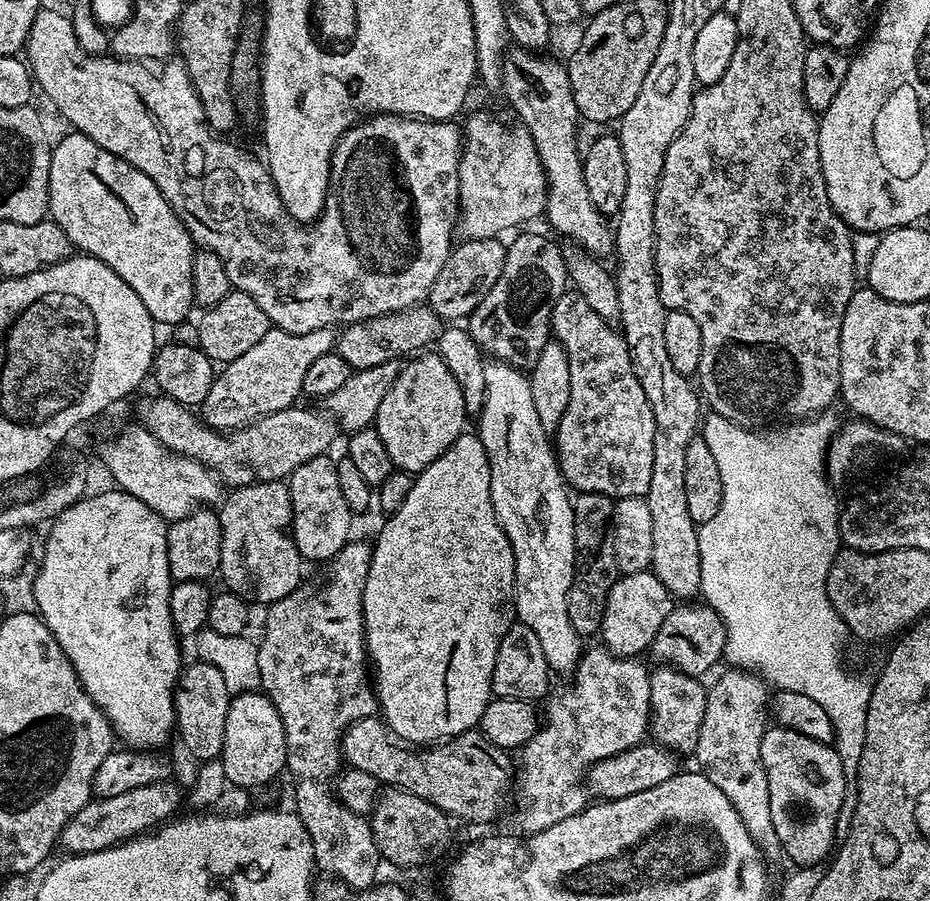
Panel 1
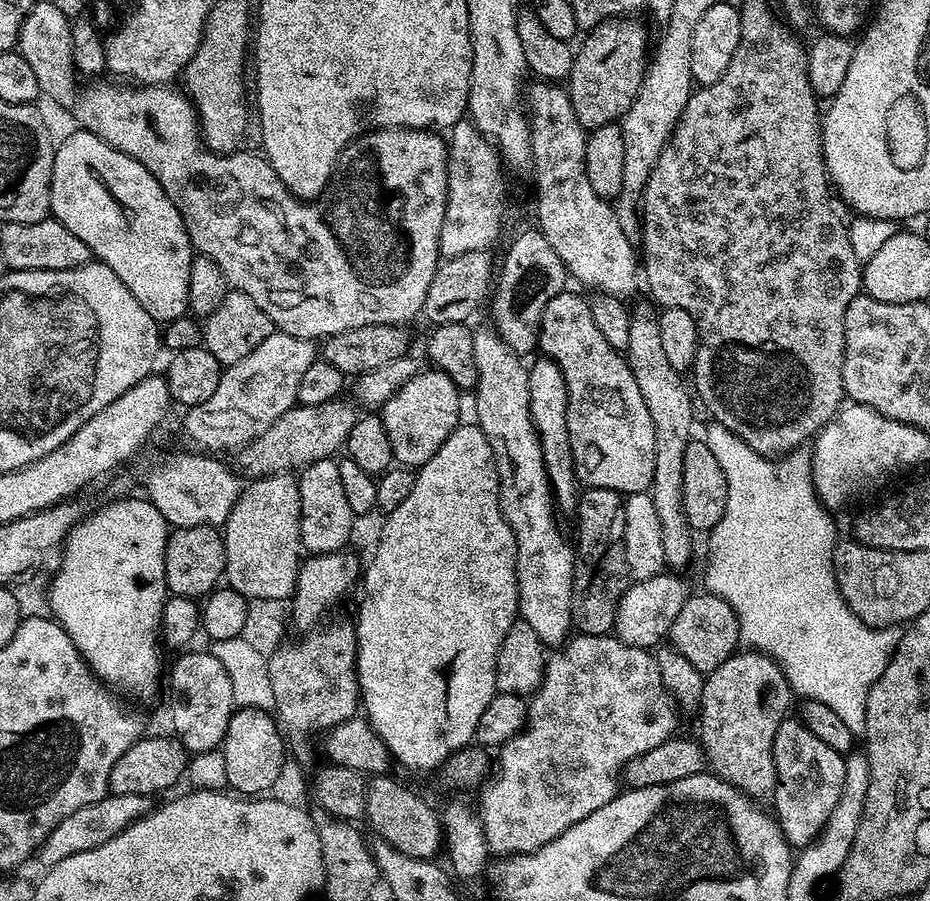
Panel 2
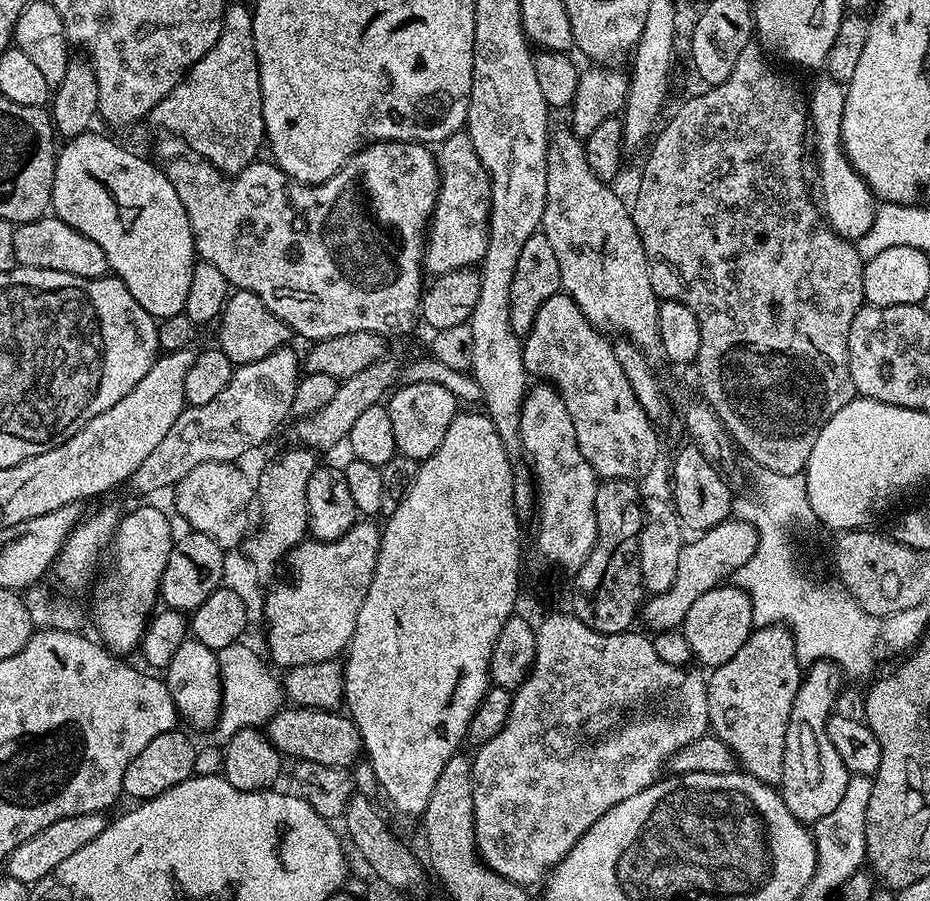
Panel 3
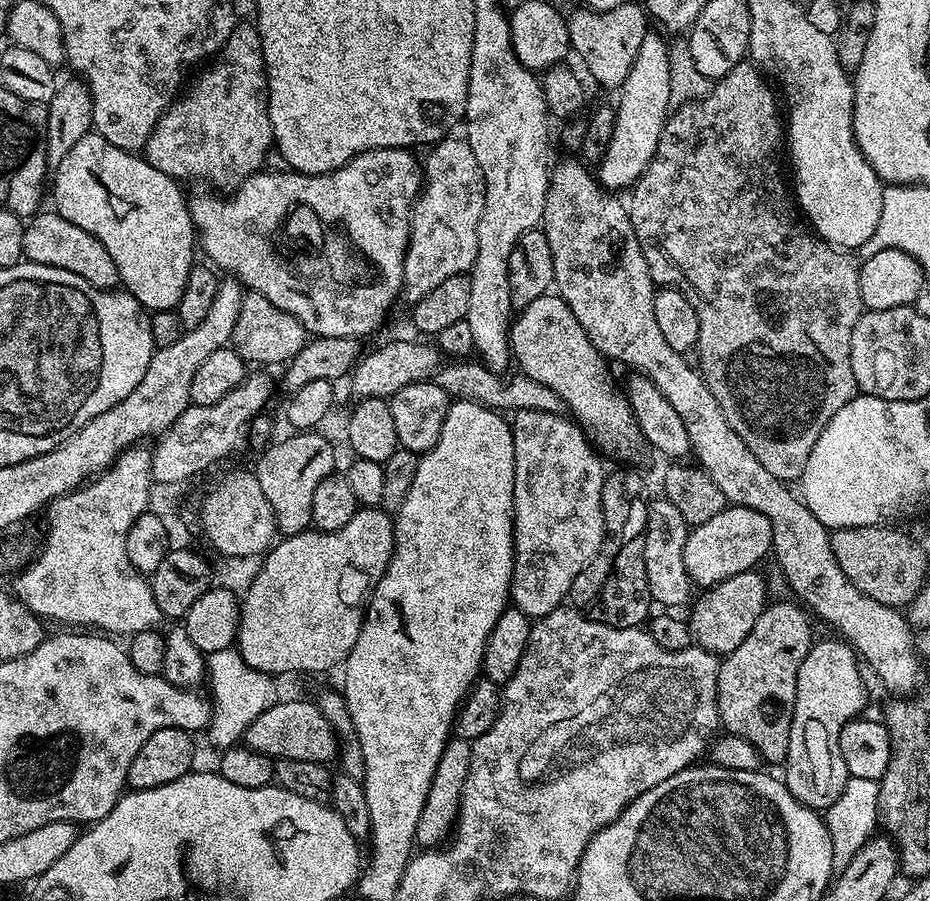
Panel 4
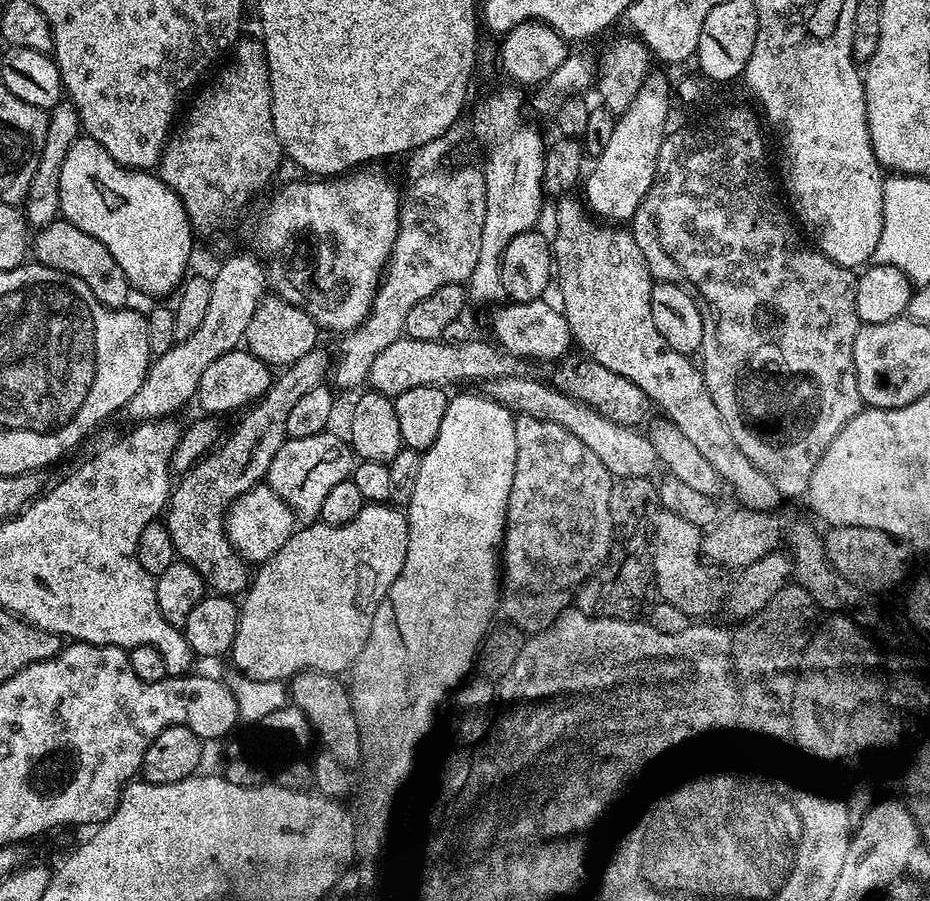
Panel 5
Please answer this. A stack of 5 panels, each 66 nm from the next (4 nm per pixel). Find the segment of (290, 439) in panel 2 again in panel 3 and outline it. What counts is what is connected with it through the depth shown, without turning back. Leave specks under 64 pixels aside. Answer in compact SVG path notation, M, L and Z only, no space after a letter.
M385 358L374 362L374 366L366 366L366 370L362 370L354 378L339 381L334 398L330 398L330 403L326 407L295 421L296 436L300 439L297 441L303 447L313 450L332 448L335 444L343 445L350 434L350 426L354 426L357 418L366 410L370 410L370 406L379 404L385 399L397 376L398 364L395 364L391 358Z

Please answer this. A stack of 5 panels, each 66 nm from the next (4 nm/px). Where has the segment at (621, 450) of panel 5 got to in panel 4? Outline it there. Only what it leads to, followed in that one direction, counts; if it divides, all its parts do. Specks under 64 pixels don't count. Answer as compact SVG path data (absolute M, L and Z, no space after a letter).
M460 358L455 362L441 363L437 368L434 383L442 386L446 394L453 401L465 400L481 404L487 408L495 408L504 414L515 414L518 412L554 412L557 414L565 411L562 398L550 390L542 382L534 382L534 378L523 374L501 374L491 372L482 362L475 362L468 358Z

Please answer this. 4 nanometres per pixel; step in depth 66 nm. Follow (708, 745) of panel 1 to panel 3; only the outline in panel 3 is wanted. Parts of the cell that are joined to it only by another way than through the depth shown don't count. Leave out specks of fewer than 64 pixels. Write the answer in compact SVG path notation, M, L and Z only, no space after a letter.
M760 626L748 641L722 666L711 669L708 681L708 727L711 735L721 739L731 750L739 767L764 784L779 785L784 773L784 746L791 708L795 704L802 677L802 666L796 659L796 647L787 628Z

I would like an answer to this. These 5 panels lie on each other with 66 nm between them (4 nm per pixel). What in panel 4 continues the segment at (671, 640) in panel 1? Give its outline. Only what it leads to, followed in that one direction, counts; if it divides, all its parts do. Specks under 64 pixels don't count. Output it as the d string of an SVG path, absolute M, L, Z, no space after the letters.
M751 570L734 574L720 584L709 587L703 593L705 596L691 605L691 639L699 647L705 648L708 652L715 652L717 657L723 658L729 652L738 650L742 642L746 642L746 634L754 630L754 622L758 622L770 600L768 588L758 573L759 571Z

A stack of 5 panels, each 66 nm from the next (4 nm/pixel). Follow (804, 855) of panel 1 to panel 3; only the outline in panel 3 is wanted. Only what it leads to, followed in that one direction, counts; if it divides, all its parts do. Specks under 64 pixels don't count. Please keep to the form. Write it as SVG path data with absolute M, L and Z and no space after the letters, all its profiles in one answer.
M806 722L805 724L796 724L796 728L792 728L792 732L786 732L784 773L778 785L779 794L786 802L790 814L794 814L797 820L805 826L815 824L827 812L834 810L834 806L838 806L842 794L846 794L846 782L850 775L848 768L842 762L842 758L838 758L838 750L834 750L827 734L820 733L819 736L816 731L818 731L817 725Z

